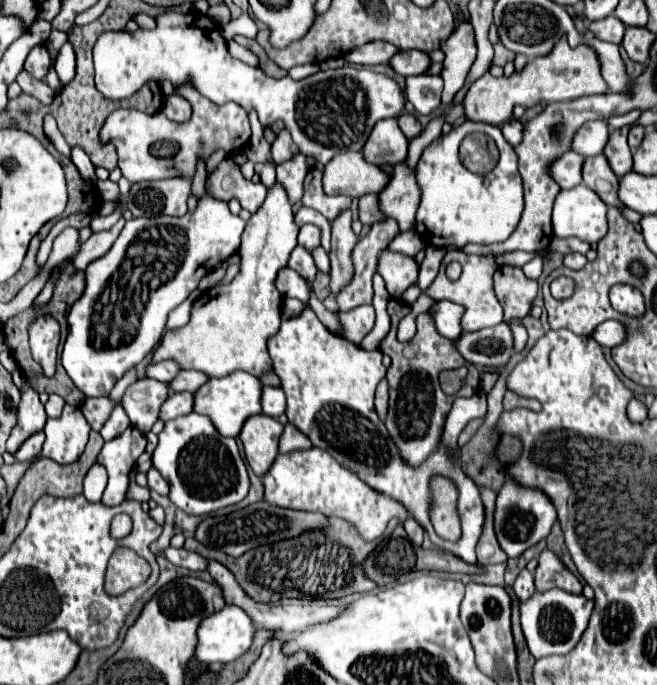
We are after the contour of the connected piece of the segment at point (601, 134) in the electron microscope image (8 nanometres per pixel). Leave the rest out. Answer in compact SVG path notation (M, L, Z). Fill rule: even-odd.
M604 120L586 122L574 136L572 150L582 156L598 156L604 154L604 144L608 144L610 128Z

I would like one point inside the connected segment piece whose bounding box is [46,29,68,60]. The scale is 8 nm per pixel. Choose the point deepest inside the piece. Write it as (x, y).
(57, 38)

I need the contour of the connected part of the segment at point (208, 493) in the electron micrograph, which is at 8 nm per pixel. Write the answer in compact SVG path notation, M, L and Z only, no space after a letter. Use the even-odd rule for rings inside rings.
M186 414L166 422L152 462L170 484L168 497L186 514L202 516L214 510L238 504L250 490L248 472L234 438L220 436L216 426L204 414Z

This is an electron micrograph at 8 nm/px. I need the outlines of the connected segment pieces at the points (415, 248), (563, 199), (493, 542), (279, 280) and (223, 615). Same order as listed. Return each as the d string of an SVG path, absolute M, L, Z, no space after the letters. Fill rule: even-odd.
M408 230L408 232L400 232L388 246L390 252L400 252L400 254L408 254L408 256L416 256L422 248L424 248L424 238L416 232L416 230Z
M584 184L562 190L556 196L552 212L554 236L578 236L588 244L596 244L608 234L606 212L608 206L596 196L596 192L592 192Z
M486 512L486 522L484 522L484 530L482 530L482 538L476 546L476 554L478 554L478 564L480 566L488 566L488 564L496 564L496 562L506 562L506 552L500 548L496 534L494 534L494 514Z
M288 266L282 268L276 276L276 288L284 298L298 298L308 302L308 284L300 274Z
M226 604L220 612L208 616L204 620L204 624L200 624L196 658L204 664L212 664L212 662L228 664L232 660L238 660L252 646L254 632L256 632L256 626L252 626L252 618L246 616L246 612L242 608L238 608L234 604Z

